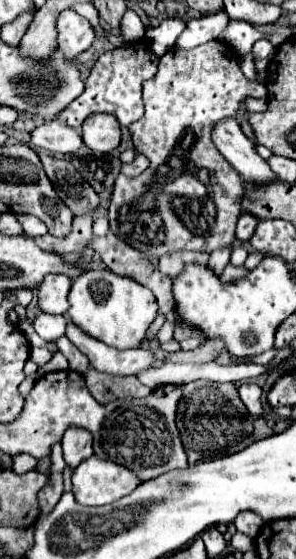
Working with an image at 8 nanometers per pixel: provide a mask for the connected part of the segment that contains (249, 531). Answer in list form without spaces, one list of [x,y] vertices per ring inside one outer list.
[[[240,512],[236,516],[236,520],[234,520],[236,530],[242,532],[242,534],[246,534],[246,536],[252,536],[252,538],[258,536],[262,524],[264,524],[264,520],[260,516],[254,516],[254,512]]]

